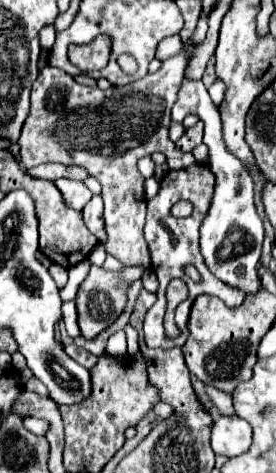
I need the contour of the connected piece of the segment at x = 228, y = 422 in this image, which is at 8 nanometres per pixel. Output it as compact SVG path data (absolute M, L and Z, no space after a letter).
M221 416L213 424L211 432L211 448L219 456L239 456L245 454L251 446L251 426L237 416Z

